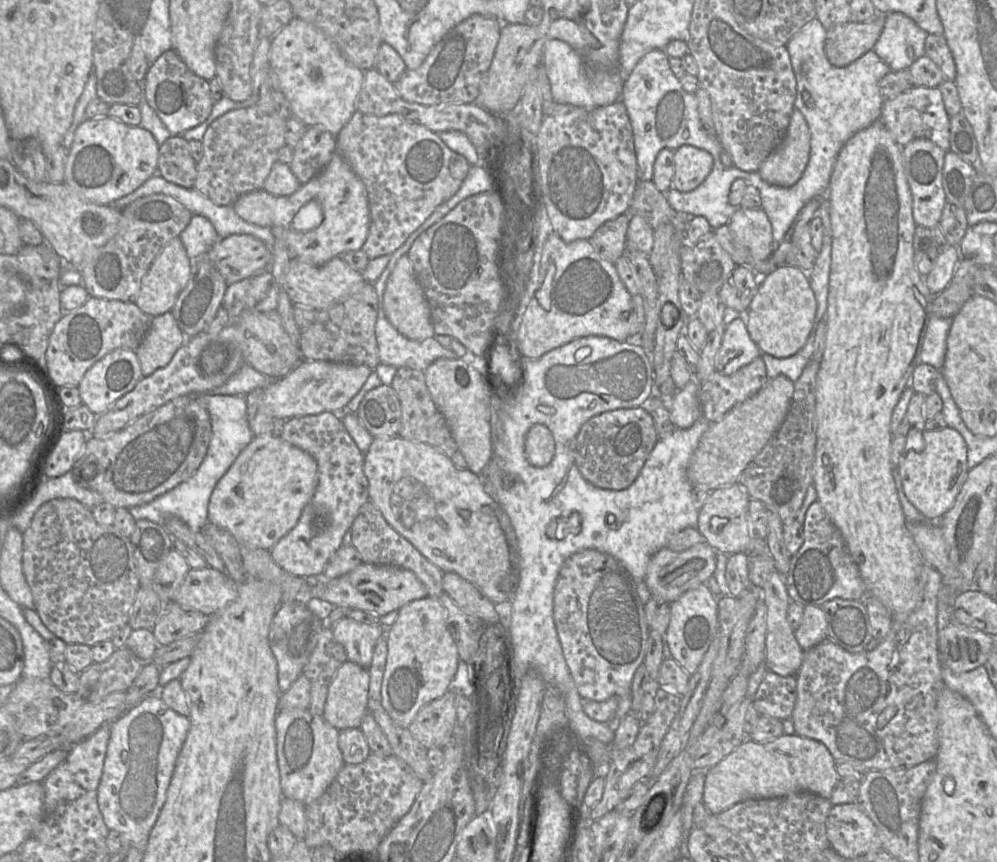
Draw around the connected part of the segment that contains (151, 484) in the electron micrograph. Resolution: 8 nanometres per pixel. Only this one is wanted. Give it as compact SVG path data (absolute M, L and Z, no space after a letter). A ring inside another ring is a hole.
M195 395L176 398L151 412L139 417L122 430L104 438L90 437L84 449L72 465L76 482L87 489L97 491L104 502L115 508L129 509L153 501L180 483L192 477L203 462L212 436L212 423L207 410L197 401ZM83 463L96 463L97 474L84 480L79 470Z

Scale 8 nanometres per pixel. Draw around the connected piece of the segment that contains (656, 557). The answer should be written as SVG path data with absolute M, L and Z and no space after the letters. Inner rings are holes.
M705 541L682 552L675 552L665 547L651 557L644 581L651 596L673 603L684 592L705 583L713 575L716 569L716 557L717 552Z

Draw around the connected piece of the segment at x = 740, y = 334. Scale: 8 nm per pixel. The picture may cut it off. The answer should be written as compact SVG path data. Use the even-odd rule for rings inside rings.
M733 313L729 317L732 320L725 326L722 343L715 358L716 371L724 375L733 374L762 355L750 337L744 316Z

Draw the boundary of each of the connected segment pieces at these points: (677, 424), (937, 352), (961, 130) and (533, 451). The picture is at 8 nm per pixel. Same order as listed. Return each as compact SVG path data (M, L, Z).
M693 378L684 388L677 390L671 400L663 400L675 428L690 428L702 415L698 388L699 382Z
M930 315L923 345L920 362L930 364L941 371L946 353L946 340L952 319Z
M963 113L950 117L950 150L965 162L977 165L978 145L972 126Z
M534 424L526 434L525 455L535 467L545 467L553 459L555 442L550 430L543 424Z

